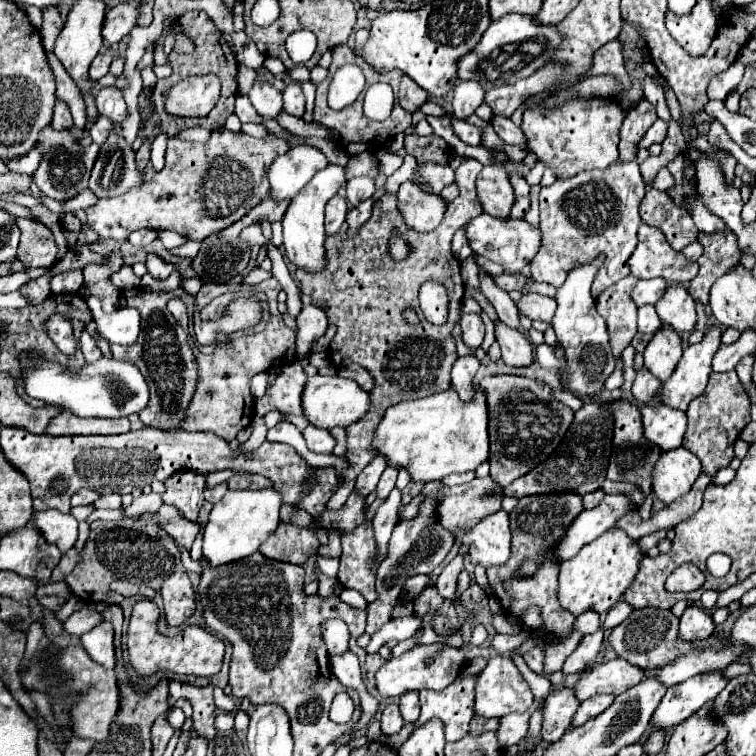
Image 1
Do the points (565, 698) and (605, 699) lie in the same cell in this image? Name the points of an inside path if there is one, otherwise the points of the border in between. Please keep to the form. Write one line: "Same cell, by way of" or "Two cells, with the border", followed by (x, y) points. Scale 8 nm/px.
Two cells, with the border (572, 727), (571, 722), (574, 720), (575, 714), (577, 713), (577, 710), (579, 709), (581, 702)

